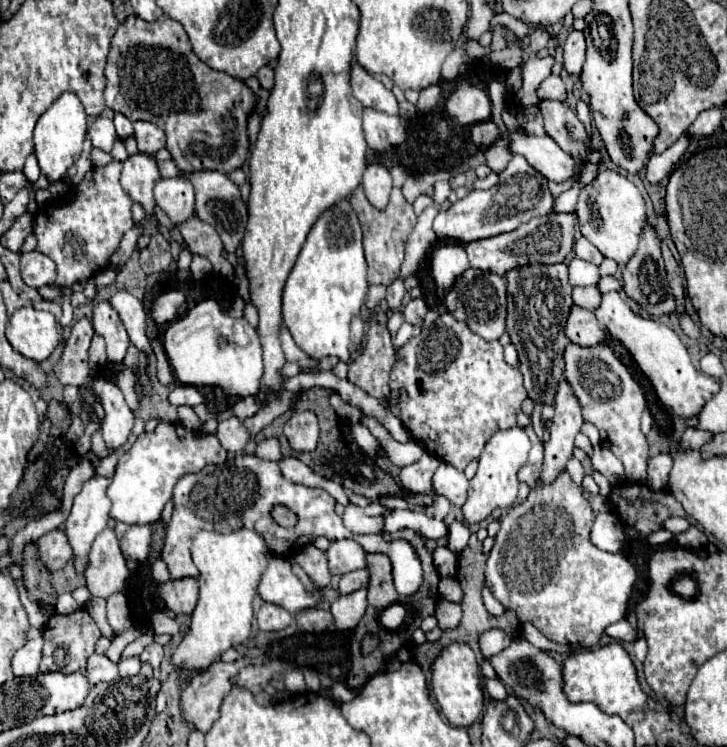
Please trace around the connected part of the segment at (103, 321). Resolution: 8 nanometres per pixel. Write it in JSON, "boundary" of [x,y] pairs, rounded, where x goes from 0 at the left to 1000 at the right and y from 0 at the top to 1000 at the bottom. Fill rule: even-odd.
{"boundary":[[[132,404],[127,412],[127,420],[124,420],[124,431],[129,436],[129,444],[146,455],[149,482],[168,485],[173,466],[179,461],[179,452],[171,442],[165,423],[151,410],[151,404]]]}

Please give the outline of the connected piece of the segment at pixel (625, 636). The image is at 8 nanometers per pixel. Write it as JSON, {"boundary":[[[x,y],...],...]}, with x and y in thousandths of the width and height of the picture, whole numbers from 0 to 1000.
{"boundary":[[[853,830],[853,833],[842,835],[842,838],[836,838],[836,841],[834,841],[834,849],[836,849],[839,854],[856,857],[856,859],[858,859],[858,857],[861,857],[861,859],[872,859],[875,851],[878,851],[875,841],[872,841],[864,830]]]}

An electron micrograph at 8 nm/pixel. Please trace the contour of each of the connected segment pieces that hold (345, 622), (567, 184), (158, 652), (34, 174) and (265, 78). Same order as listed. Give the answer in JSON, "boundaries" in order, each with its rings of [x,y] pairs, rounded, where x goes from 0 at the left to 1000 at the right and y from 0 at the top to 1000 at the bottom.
{"boundaries":[[[[490,790],[479,798],[468,798],[457,814],[459,838],[465,843],[487,843],[503,819],[503,790]]],[[[748,134],[743,137],[743,147],[748,155],[751,179],[784,209],[792,212],[792,230],[776,244],[757,244],[754,252],[768,265],[773,257],[784,254],[806,228],[809,206],[814,201],[814,190],[806,179],[806,169],[795,161],[792,147],[781,145],[776,137]]],[[[206,862],[206,865],[201,865],[198,873],[193,876],[193,884],[209,889],[212,894],[217,894],[220,886],[226,884],[226,867],[223,867],[220,862]]],[[[41,206],[39,212],[36,212],[36,220],[33,220],[33,236],[41,241],[41,244],[50,244],[52,241],[52,236],[55,236],[55,222],[52,222],[52,214],[50,214],[50,209],[47,206]]],[[[363,88],[363,91],[358,91],[358,96],[352,99],[352,104],[355,104],[355,110],[358,110],[358,115],[363,118],[363,120],[374,120],[374,115],[377,115],[377,96],[374,96],[374,91],[371,88]]]]}

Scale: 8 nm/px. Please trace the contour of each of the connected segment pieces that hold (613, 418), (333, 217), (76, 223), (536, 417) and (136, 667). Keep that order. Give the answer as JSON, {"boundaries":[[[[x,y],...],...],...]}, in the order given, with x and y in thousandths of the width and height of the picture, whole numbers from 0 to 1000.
{"boundaries":[[[[781,461],[776,482],[776,506],[787,514],[801,541],[803,562],[825,576],[827,594],[836,597],[856,616],[864,645],[889,648],[886,618],[891,618],[891,592],[880,576],[880,557],[889,549],[883,519],[872,511],[861,490],[834,461],[825,461],[820,466],[798,466],[792,461]]],[[[479,265],[468,268],[457,278],[446,281],[443,289],[429,303],[410,348],[393,375],[388,396],[388,423],[391,434],[399,442],[404,458],[429,479],[462,477],[468,482],[481,482],[481,428],[495,420],[495,412],[506,394],[503,375],[503,345],[498,332],[498,305],[495,295]]],[[[160,187],[154,217],[143,225],[127,225],[116,241],[102,252],[99,262],[69,268],[47,286],[47,313],[52,319],[50,335],[77,353],[77,375],[72,386],[96,386],[121,375],[135,361],[149,359],[151,340],[162,332],[171,311],[184,303],[182,268],[165,246],[168,222],[176,214],[176,203],[168,187]]],[[[737,539],[735,549],[729,557],[730,557],[732,570],[736,578],[739,580],[740,585],[746,588],[744,592],[750,594],[750,589],[747,588],[747,572],[744,570],[744,561],[743,561],[747,544],[748,541],[746,539]]],[[[184,878],[175,882],[168,882],[162,889],[164,905],[166,908],[177,908],[191,901],[194,894],[194,886],[190,878]]]]}

